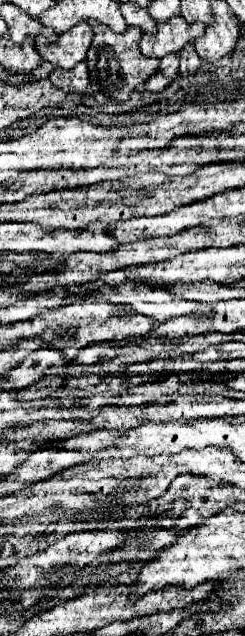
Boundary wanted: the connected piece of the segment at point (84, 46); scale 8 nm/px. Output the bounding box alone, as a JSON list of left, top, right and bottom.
[34,21,92,69]

